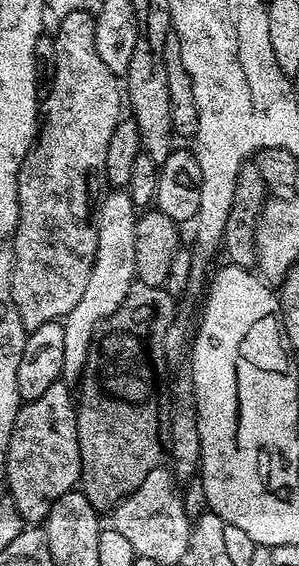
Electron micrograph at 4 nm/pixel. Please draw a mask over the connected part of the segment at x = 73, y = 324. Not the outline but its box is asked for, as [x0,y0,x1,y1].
[62,191,137,383]

